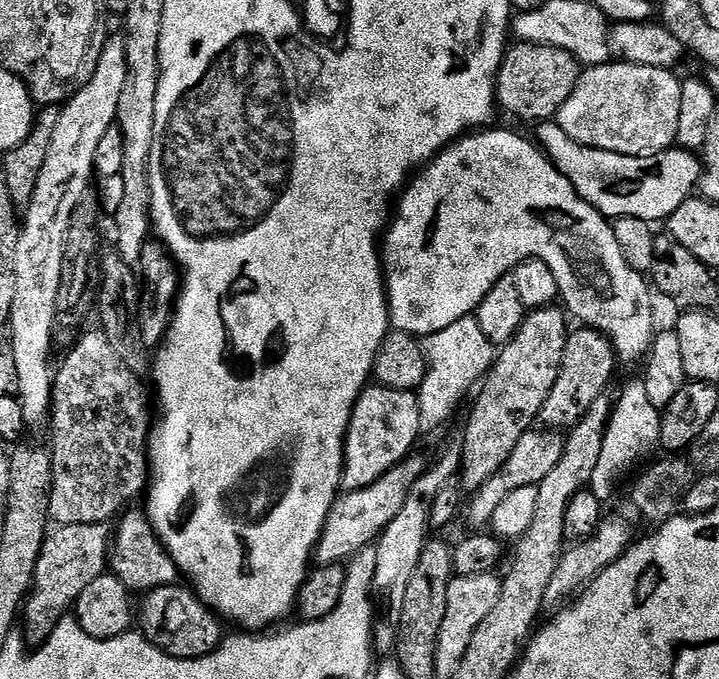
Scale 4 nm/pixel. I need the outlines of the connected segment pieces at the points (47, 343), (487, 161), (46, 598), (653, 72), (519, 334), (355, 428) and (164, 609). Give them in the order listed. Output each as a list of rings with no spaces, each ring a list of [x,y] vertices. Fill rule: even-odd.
[[[120,34],[109,35],[102,46],[102,58],[98,58],[98,70],[94,78],[77,92],[60,108],[60,117],[54,126],[50,146],[47,148],[46,162],[36,176],[34,195],[30,206],[24,210],[20,236],[15,246],[15,294],[11,303],[11,318],[8,330],[11,330],[10,343],[14,350],[14,363],[18,369],[18,397],[22,406],[22,418],[25,425],[40,424],[49,419],[52,410],[52,382],[54,379],[54,364],[48,361],[52,352],[52,330],[55,320],[58,320],[59,288],[61,286],[63,258],[67,244],[67,234],[72,214],[82,196],[91,187],[94,175],[98,144],[105,137],[106,130],[116,124],[118,114],[118,98],[122,98],[122,90],[128,77],[128,55],[126,54],[127,39]]]
[[[492,130],[465,134],[455,144],[443,148],[411,177],[399,197],[400,209],[397,212],[395,209],[382,240],[391,327],[417,338],[438,334],[446,330],[446,326],[454,326],[454,322],[473,315],[482,298],[523,260],[552,264],[552,248],[557,248],[572,267],[556,266],[552,270],[560,287],[563,307],[573,317],[576,315],[581,325],[607,336],[621,361],[643,361],[654,339],[653,293],[649,281],[622,258],[622,246],[618,246],[618,238],[614,238],[612,220],[586,202],[533,141],[532,145],[516,132],[488,131]]]
[[[107,523],[61,524],[49,531],[38,558],[38,566],[34,570],[32,588],[22,609],[23,635],[29,645],[39,646],[47,642],[50,634],[54,634],[58,622],[73,611],[78,594],[82,594],[82,590],[86,590],[94,578],[105,575],[110,564],[108,527]]]
[[[623,62],[597,64],[581,71],[580,81],[574,86],[574,94],[566,98],[560,107],[560,113],[555,116],[559,124],[574,142],[582,142],[598,150],[610,150],[614,154],[627,156],[657,156],[676,144],[678,134],[678,113],[682,107],[681,77],[675,76],[675,71],[654,66],[638,66]]]
[[[560,306],[529,311],[520,329],[499,349],[492,367],[479,385],[480,397],[464,428],[459,479],[465,493],[477,492],[498,470],[502,470],[518,440],[533,431],[539,421],[550,389],[554,382],[558,382],[558,370],[562,366],[562,354],[570,331],[567,319],[565,309]]]
[[[369,386],[358,398],[344,439],[344,492],[362,490],[408,459],[422,433],[416,392]]]
[[[172,584],[161,588],[153,588],[152,591],[143,593],[142,599],[144,601],[141,604],[139,601],[138,604],[138,628],[153,646],[174,658],[182,658],[183,660],[202,658],[206,654],[216,651],[216,648],[220,645],[222,639],[220,624],[222,625],[222,620],[212,609],[206,607],[200,601],[200,597],[196,595],[191,587],[180,587]]]

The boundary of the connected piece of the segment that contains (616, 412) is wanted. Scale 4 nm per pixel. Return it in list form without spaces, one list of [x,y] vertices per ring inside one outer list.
[[[643,379],[632,380],[620,392],[620,400],[615,401],[612,417],[606,430],[606,438],[602,442],[602,458],[598,458],[598,466],[594,466],[594,478],[590,491],[601,502],[608,499],[620,488],[620,483],[628,476],[628,471],[635,464],[640,464],[652,451],[657,451],[660,442],[661,409],[646,398],[646,386]]]

